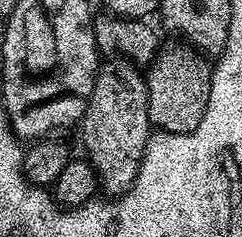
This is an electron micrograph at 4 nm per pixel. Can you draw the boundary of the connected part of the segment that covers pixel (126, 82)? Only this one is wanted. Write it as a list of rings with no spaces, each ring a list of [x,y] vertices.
[[[128,60],[106,61],[98,69],[93,95],[79,123],[81,142],[89,153],[87,161],[96,171],[100,189],[105,189],[109,196],[126,194],[132,188],[151,137],[145,80],[146,75]]]

